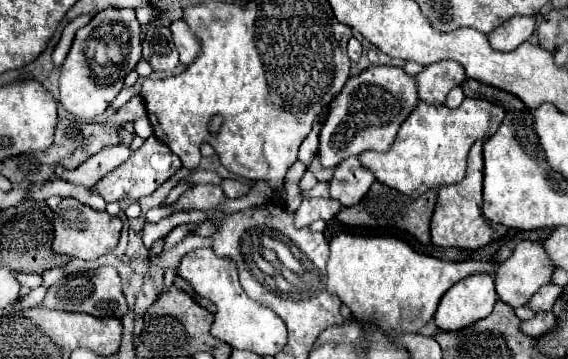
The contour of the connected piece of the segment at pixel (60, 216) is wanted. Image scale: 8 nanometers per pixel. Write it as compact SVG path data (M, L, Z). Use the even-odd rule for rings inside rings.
M63 198L61 204L55 210L53 216L53 228L55 228L55 238L53 238L53 250L57 254L67 254L71 258L81 258L81 260L95 260L103 254L109 254L121 234L121 220L117 216L109 216L107 212L97 212L75 198Z

